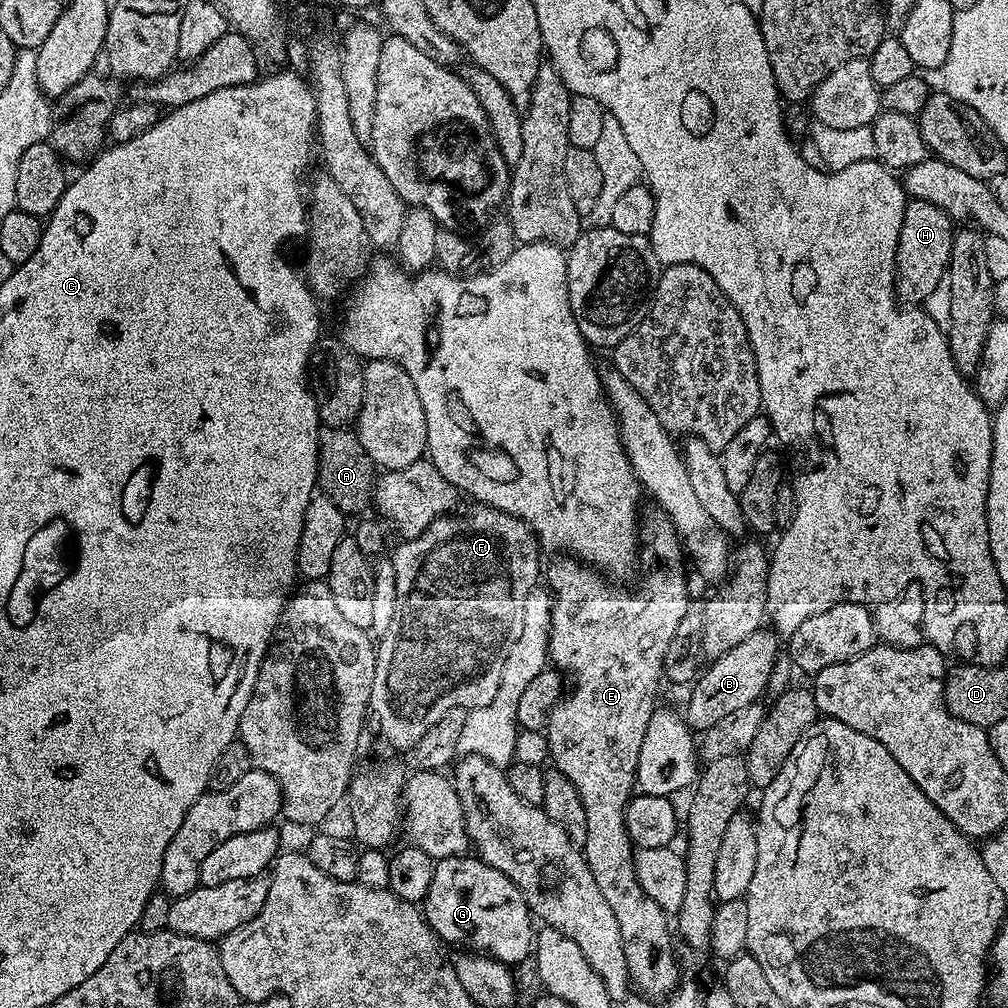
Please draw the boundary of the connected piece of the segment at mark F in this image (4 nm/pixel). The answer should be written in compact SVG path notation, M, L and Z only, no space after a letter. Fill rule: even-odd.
M476 506L473 509L473 512L468 512L465 516L449 514L438 517L434 522L430 522L430 526L421 536L413 536L400 542L404 544L398 545L396 553L391 553L390 556L396 575L396 624L398 632L400 628L400 637L397 638L393 648L381 647L376 653L376 677L370 690L368 711L371 723L373 720L377 730L396 748L415 749L417 742L444 717L448 710L455 707L467 710L480 709L494 702L495 694L503 682L503 667L508 659L509 649L512 644L518 642L519 635L522 634L527 595L532 588L537 587L539 580L536 579L539 576L541 579L542 576L542 564L540 568L542 552L536 537L532 535L532 529L527 524L510 514L499 512L497 508Z

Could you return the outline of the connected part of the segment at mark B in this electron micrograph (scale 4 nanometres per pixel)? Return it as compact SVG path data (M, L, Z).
M761 630L750 634L750 638L738 642L738 646L726 650L722 658L711 661L703 669L702 675L691 685L692 693L688 696L686 723L689 728L706 730L722 722L726 714L734 714L734 710L742 710L742 706L757 703L761 699L760 695L762 697L765 695L776 665L776 657L782 652L781 641L779 644L776 639L778 639L777 633L772 630Z

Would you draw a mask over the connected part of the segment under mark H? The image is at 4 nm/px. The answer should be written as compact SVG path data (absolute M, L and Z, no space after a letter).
M909 199L904 206L896 251L896 299L904 306L923 305L924 299L945 283L951 262L954 221L930 202Z

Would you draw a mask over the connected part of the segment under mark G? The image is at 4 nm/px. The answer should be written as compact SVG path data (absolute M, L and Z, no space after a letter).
M472 854L438 860L435 866L422 911L445 945L465 944L465 949L479 950L509 966L517 966L533 955L534 917L518 886L502 870L494 870L494 866Z

